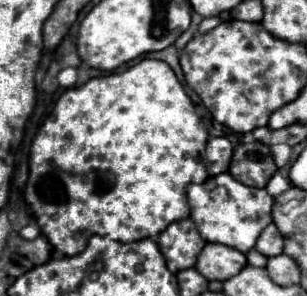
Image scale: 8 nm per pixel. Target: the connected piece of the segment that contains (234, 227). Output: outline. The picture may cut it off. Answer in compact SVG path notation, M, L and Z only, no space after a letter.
M228 172L210 176L202 184L188 186L188 204L192 210L192 220L198 224L198 232L206 242L218 242L240 252L248 252L254 248L260 232L272 222L272 204L274 198L264 188L244 186L242 182L234 180Z

